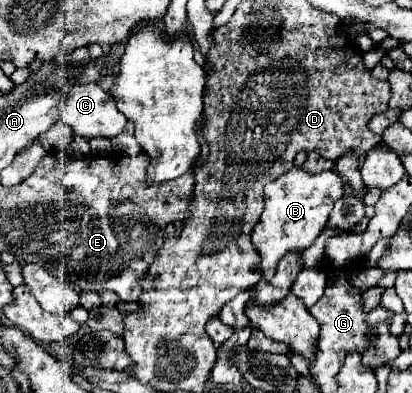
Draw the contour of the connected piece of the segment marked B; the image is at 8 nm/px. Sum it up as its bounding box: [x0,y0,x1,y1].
[252,168,344,278]

